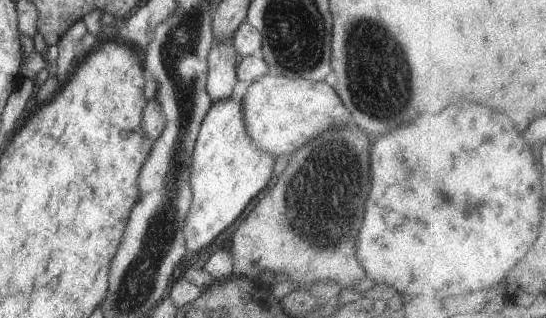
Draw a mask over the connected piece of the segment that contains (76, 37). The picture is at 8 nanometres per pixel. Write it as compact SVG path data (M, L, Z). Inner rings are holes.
M83 20L76 21L61 35L61 39L56 43L59 57L57 63L55 63L53 73L57 75L61 84L65 83L69 71L73 71L81 39L87 32Z

